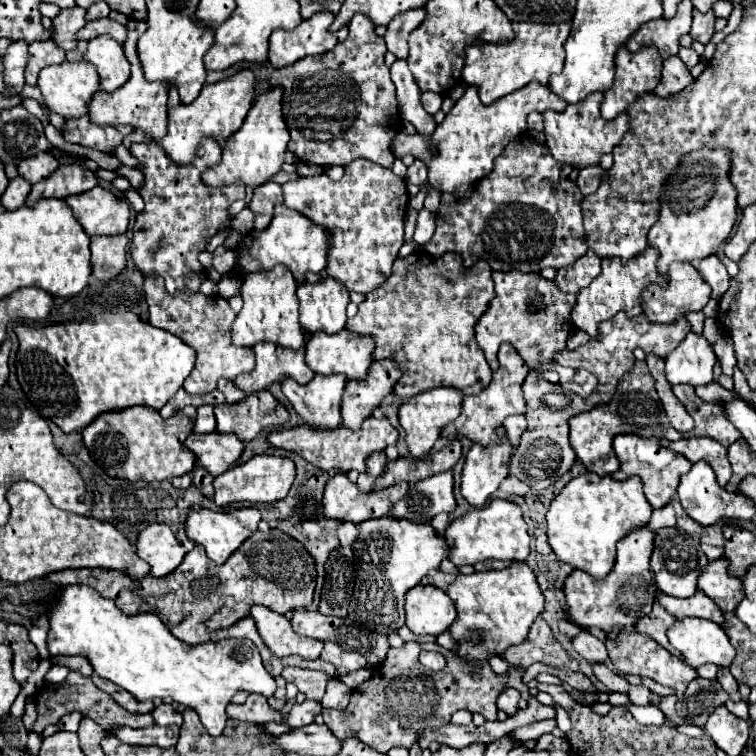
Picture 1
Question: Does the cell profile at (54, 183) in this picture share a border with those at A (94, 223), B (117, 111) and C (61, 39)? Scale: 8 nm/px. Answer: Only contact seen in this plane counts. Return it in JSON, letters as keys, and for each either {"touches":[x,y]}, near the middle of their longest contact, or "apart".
{"A":{"touches":[81,192]},"B":"apart","C":"apart"}

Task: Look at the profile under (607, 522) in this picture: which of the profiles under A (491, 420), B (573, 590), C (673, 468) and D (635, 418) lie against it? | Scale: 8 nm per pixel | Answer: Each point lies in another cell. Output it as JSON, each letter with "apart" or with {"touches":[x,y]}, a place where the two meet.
{"A":"apart","B":{"touches":[615,556]},"C":{"touches":[642,486]},"D":{"touches":[597,474]}}

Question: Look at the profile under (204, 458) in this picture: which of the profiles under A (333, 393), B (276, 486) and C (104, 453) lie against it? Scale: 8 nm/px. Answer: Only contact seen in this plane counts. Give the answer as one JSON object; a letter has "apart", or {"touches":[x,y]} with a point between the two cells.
{"A":"apart","B":{"touches":[225,470]},"C":{"touches":[190,449]}}

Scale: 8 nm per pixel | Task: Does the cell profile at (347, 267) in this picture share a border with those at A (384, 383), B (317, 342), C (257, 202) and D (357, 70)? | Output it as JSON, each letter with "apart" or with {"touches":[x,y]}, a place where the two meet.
{"A":"apart","B":"apart","C":{"touches":[282,194]},"D":{"touches":[370,160]}}

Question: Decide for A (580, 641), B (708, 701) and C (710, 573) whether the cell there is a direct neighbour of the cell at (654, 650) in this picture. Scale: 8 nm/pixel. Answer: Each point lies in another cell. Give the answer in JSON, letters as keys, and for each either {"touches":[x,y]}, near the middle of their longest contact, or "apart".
{"A":{"touches":[606,649]},"B":{"touches":[687,685]},"C":"apart"}

